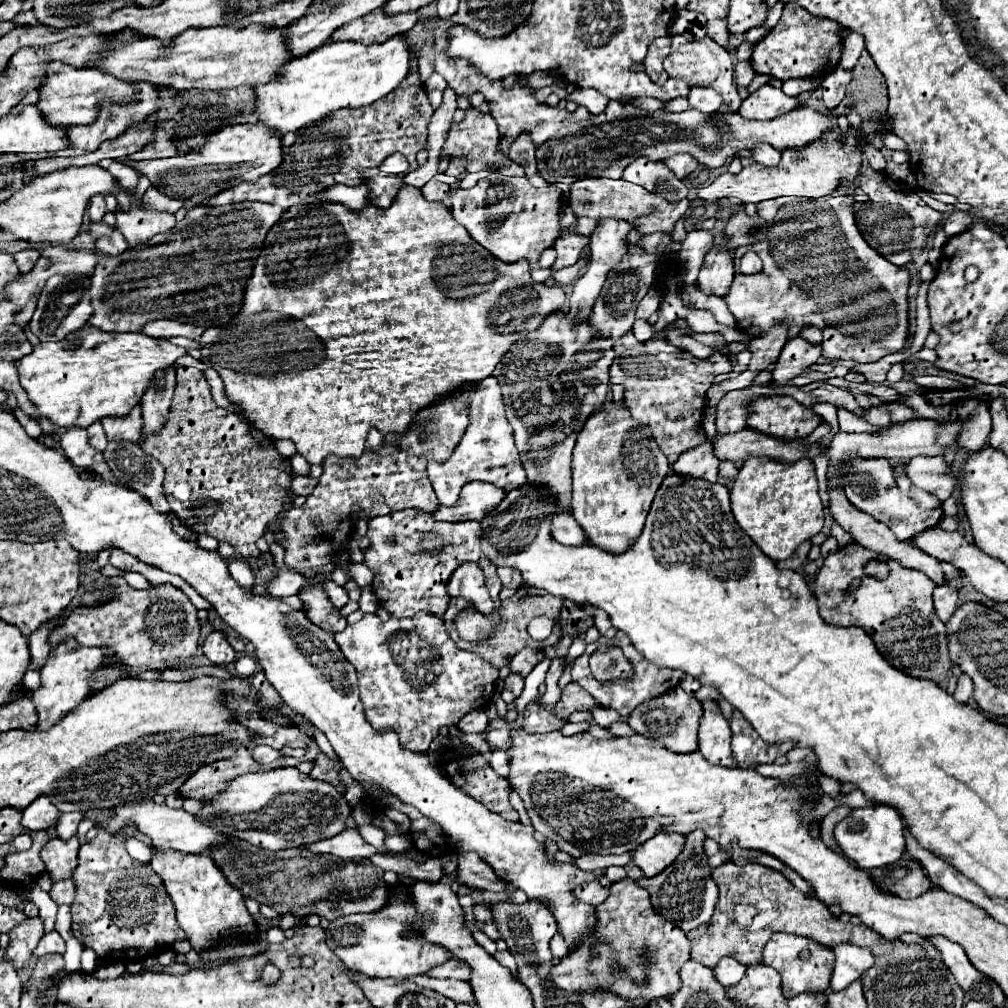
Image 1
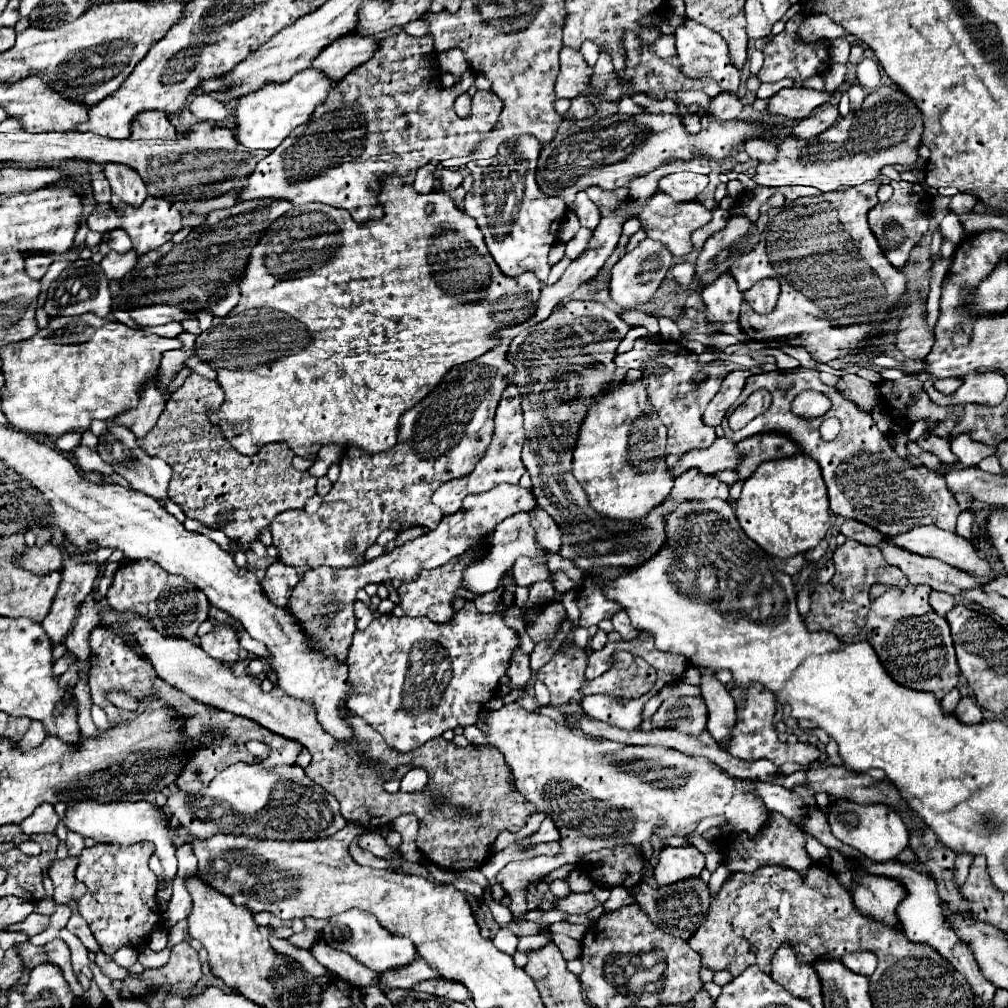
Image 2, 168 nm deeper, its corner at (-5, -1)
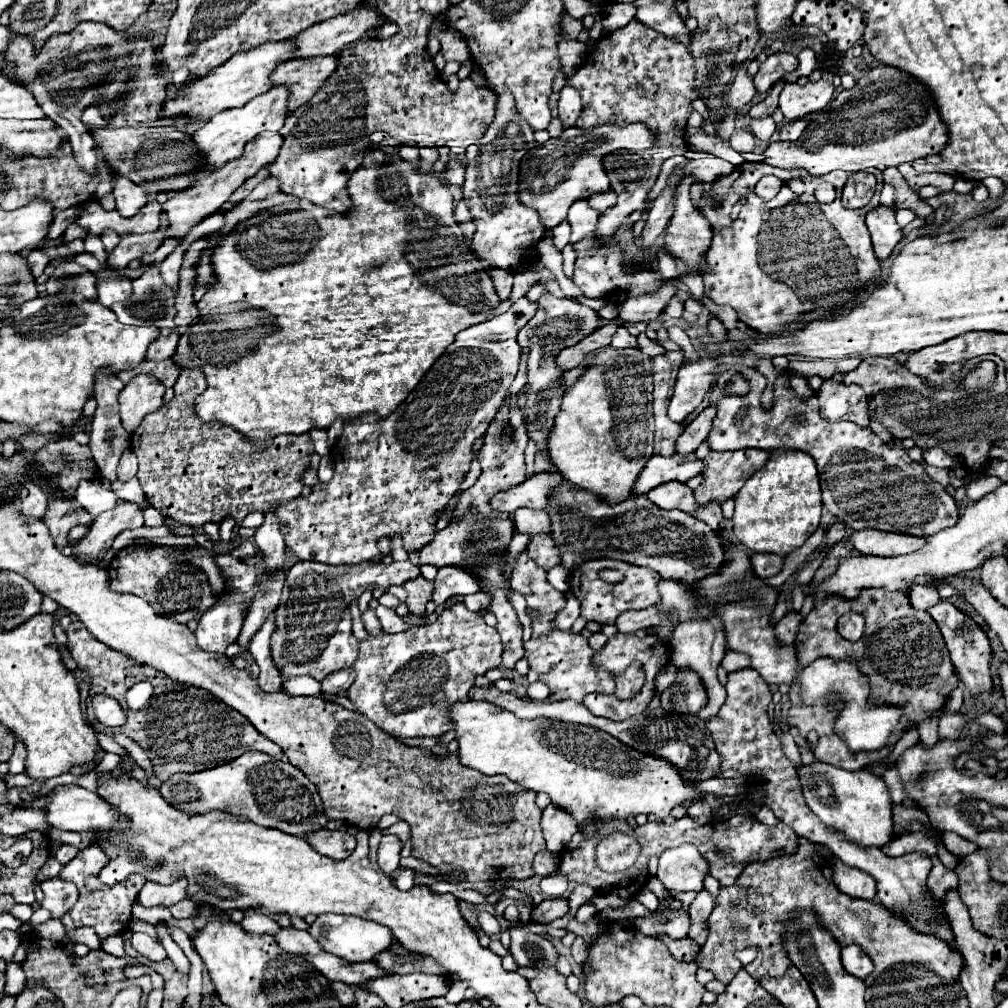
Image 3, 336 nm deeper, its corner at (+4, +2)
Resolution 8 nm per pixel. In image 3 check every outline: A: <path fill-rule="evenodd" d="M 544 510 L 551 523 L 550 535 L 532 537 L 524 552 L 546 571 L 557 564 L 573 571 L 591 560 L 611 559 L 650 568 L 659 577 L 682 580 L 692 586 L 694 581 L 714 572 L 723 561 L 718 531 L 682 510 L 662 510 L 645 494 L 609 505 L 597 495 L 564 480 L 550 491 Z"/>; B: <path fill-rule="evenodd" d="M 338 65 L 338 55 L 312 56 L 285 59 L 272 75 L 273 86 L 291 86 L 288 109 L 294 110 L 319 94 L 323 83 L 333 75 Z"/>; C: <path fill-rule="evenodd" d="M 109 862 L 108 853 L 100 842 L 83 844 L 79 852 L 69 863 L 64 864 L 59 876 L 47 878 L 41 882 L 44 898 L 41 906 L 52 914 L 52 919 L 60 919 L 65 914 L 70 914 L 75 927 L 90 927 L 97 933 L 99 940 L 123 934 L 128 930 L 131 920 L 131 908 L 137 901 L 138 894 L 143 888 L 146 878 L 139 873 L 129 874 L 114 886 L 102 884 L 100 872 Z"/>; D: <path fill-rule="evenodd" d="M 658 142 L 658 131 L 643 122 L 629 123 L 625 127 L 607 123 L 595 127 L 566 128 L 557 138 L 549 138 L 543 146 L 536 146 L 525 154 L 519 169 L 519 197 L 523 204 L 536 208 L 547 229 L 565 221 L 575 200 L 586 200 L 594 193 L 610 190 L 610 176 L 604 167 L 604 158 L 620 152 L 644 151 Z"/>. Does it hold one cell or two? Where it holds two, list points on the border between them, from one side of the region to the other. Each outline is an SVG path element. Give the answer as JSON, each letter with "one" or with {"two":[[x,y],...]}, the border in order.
{"A":{"two":[[550,534],[553,546],[559,555],[558,563]]},"B":"one","C":{"two":[[58,877],[72,881],[78,890],[78,898],[69,912]]},"D":"one"}

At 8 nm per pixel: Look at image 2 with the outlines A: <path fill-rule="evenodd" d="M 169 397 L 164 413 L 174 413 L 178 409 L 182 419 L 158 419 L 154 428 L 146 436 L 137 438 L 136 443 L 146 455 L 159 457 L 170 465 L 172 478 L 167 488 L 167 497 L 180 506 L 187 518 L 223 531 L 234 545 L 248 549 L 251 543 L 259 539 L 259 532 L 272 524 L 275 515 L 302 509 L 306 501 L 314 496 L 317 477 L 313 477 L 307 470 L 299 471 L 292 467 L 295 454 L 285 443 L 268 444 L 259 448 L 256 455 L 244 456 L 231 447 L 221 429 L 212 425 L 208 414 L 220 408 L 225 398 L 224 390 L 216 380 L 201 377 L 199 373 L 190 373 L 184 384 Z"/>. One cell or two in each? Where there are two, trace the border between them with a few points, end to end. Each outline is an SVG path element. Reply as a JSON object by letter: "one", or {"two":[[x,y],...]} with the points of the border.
{"A":"one"}

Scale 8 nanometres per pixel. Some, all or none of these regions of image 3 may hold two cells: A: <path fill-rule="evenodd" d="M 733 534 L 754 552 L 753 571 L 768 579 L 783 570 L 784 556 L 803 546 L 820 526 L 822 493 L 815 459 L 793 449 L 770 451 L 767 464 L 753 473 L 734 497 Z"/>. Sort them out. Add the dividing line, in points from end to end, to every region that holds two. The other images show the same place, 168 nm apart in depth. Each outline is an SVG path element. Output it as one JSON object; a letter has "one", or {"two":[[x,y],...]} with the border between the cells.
{"A":{"two":[[754,553],[769,552],[783,557]]}}

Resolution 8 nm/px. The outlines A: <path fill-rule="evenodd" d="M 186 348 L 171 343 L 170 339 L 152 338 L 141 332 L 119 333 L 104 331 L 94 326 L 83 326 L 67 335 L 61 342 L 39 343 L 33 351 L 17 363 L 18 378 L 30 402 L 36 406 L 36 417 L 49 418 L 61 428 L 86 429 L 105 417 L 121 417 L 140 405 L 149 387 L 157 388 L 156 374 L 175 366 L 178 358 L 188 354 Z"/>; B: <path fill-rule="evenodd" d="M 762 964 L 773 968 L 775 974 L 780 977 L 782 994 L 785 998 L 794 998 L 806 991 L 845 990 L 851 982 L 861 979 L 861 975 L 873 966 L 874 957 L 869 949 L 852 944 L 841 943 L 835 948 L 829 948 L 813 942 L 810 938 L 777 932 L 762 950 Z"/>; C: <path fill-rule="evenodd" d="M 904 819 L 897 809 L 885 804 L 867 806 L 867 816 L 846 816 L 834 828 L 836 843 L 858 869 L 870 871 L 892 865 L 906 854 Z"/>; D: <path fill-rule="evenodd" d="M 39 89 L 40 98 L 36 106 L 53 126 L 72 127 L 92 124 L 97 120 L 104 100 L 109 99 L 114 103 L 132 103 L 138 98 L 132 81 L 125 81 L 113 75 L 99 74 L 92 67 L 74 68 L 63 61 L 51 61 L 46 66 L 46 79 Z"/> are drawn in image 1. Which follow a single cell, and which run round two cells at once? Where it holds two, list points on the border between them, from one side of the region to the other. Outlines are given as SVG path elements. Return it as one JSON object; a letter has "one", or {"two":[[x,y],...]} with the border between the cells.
{"A":"one","B":{"two":[[833,948],[834,958],[829,974],[829,988]]},"C":"one","D":"one"}

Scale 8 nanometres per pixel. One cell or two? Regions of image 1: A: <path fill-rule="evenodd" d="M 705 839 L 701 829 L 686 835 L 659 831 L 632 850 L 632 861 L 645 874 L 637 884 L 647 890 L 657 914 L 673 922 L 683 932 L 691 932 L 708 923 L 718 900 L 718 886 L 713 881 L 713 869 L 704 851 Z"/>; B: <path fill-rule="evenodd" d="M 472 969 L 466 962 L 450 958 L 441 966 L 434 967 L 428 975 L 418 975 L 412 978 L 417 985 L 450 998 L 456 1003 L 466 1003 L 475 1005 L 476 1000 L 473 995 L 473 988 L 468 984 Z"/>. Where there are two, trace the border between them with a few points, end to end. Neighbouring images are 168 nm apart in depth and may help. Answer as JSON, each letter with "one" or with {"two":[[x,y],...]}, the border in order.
{"A":{"two":[[686,835],[684,844],[676,857],[655,875],[645,877]]},"B":{"two":[[427,975],[440,978],[464,979],[467,981]]}}

